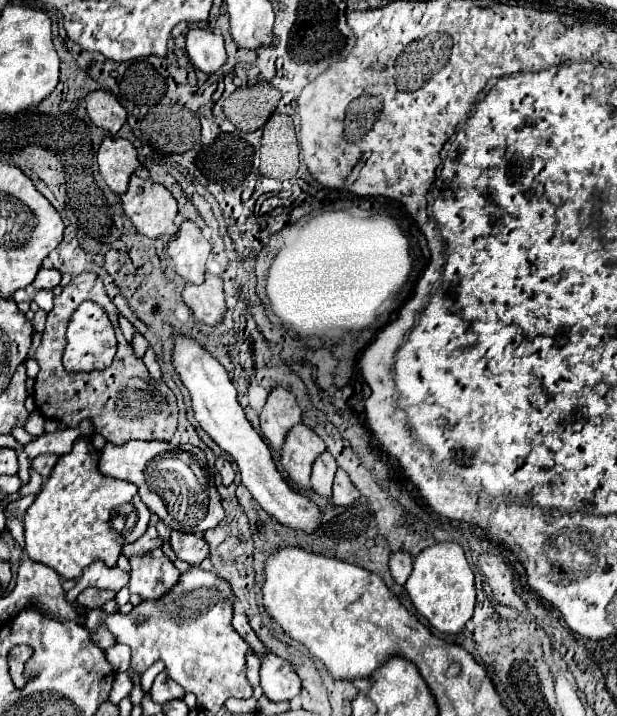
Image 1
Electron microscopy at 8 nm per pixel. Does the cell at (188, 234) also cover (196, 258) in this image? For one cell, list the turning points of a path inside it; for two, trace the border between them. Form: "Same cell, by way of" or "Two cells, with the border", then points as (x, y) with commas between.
Same cell, by way of (188, 246)

